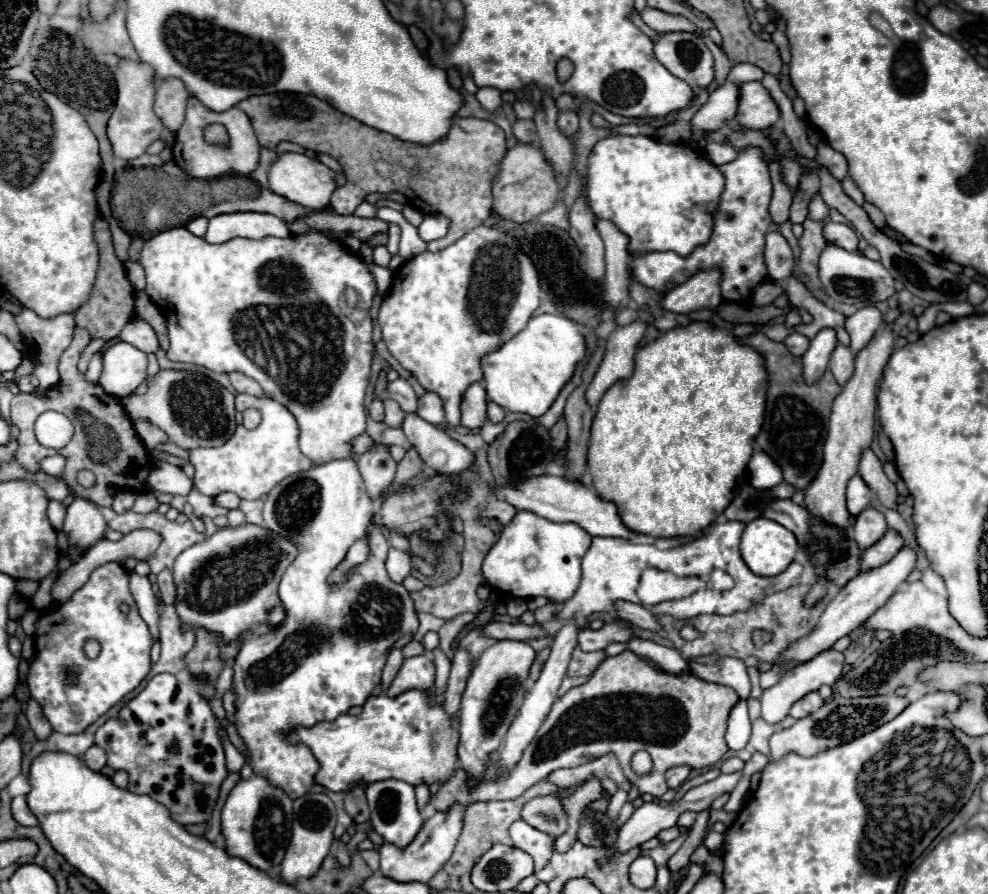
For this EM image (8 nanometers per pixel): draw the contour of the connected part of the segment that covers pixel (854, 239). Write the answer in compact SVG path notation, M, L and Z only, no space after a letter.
M826 222L824 224L824 238L826 242L832 242L844 250L856 252L858 250L858 236L856 230L848 224L836 224L836 222Z

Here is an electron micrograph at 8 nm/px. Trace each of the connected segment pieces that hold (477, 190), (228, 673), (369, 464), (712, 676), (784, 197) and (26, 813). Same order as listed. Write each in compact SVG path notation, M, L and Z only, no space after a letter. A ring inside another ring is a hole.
M264 94L264 96L250 96L246 100L242 100L238 104L240 110L244 110L252 122L252 128L256 132L256 138L260 142L262 148L276 148L280 142L296 142L308 150L314 152L324 152L334 156L342 170L348 176L348 184L344 184L342 188L338 188L332 194L330 206L336 214L354 214L356 206L360 202L364 202L364 198L372 192L400 192L408 198L408 202L412 202L414 208L418 208L424 214L442 214L450 220L450 228L448 234L440 240L434 240L428 244L430 252L440 252L446 246L454 244L456 240L460 240L464 234L468 234L470 230L478 228L480 224L484 224L484 220L488 218L488 212L492 208L492 180L498 174L498 164L506 154L506 138L502 128L498 128L496 124L492 124L490 120L480 120L480 118L454 118L452 126L448 130L448 134L440 140L436 140L434 144L422 146L422 144L414 144L414 142L406 142L400 140L392 134L380 132L376 128L370 128L358 120L354 120L352 116L342 114L340 110L334 110L330 104L326 104L324 100L316 98L316 96L304 96L304 94ZM376 162L386 162L390 168L394 168L394 176L390 174L390 178L380 178L380 174L376 172Z
M234 658L226 662L226 666L224 666L224 670L222 670L222 674L220 674L218 682L216 682L216 694L214 694L214 698L222 698L228 692L230 684L232 684L232 664L234 664Z
M374 442L374 446L368 452L358 456L358 468L370 498L378 500L394 480L396 460L392 458L386 444Z
M738 658L720 660L716 666L690 664L690 670L706 682L718 682L734 688L742 700L746 700L750 694L750 678L746 674L746 664Z
M770 162L770 176L772 176L772 184L774 184L774 196L772 196L772 202L770 202L770 216L772 216L772 222L776 226L784 224L788 220L788 210L790 210L790 204L792 204L792 196L794 192L790 192L788 186L784 186L784 182L780 180L780 166L778 162Z
M16 796L12 800L10 808L12 808L12 816L16 818L18 824L22 824L22 826L36 826L38 824L38 820L34 818L34 814L28 810L24 796Z

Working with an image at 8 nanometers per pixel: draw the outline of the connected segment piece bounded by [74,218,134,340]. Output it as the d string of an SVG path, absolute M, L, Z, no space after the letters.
M104 218L96 220L94 238L96 238L96 244L100 248L100 270L98 270L96 284L94 284L94 290L90 294L90 300L78 308L78 312L74 314L74 320L76 320L76 326L86 328L92 338L112 340L134 318L134 288L126 278L124 264L114 254L112 234L110 234L108 222Z

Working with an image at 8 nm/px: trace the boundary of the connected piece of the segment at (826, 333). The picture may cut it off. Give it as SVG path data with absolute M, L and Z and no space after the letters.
M822 328L810 342L808 352L802 356L802 376L806 384L816 384L828 368L830 354L836 346L836 334L832 328Z

